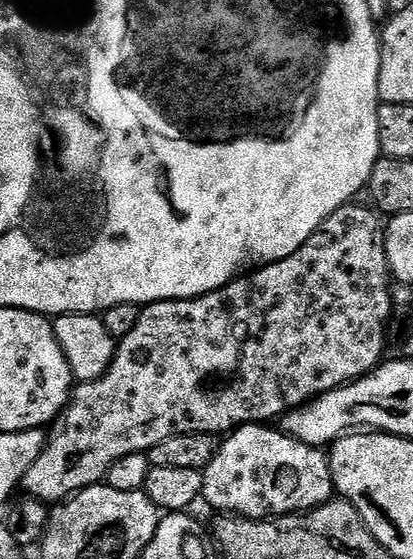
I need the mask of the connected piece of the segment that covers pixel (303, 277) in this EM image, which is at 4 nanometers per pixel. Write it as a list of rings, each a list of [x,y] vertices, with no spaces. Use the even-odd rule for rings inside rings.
[[[344,205],[337,208],[332,215],[328,215],[319,229],[311,234],[309,241],[305,241],[305,245],[297,249],[297,253],[289,253],[289,257],[281,261],[254,268],[250,273],[240,275],[238,279],[225,284],[213,293],[198,295],[196,299],[170,299],[164,303],[146,304],[139,312],[137,325],[133,325],[133,333],[118,340],[111,368],[101,377],[88,383],[79,383],[72,390],[71,402],[63,408],[63,413],[57,420],[58,426],[63,426],[63,432],[60,435],[50,436],[47,448],[43,450],[41,457],[37,457],[37,461],[33,461],[33,465],[25,473],[21,484],[22,490],[27,490],[24,492],[30,498],[39,499],[48,505],[58,504],[79,491],[84,491],[86,487],[102,484],[107,471],[117,461],[121,461],[121,457],[144,454],[153,449],[153,445],[161,445],[161,441],[165,441],[168,437],[177,437],[185,433],[207,433],[218,436],[219,431],[227,433],[244,425],[263,425],[271,421],[267,419],[278,420],[294,407],[301,407],[316,399],[318,395],[329,393],[334,387],[343,387],[346,383],[352,383],[354,379],[360,379],[361,376],[374,371],[385,359],[383,350],[387,347],[387,322],[391,319],[391,311],[393,312],[391,302],[393,280],[383,244],[384,220],[370,206],[367,206],[368,208],[355,206]]]

